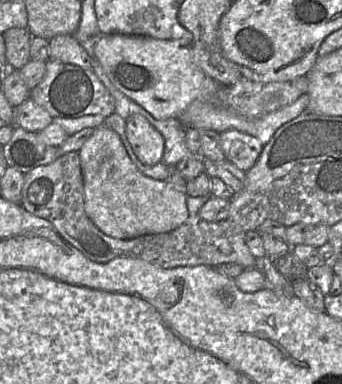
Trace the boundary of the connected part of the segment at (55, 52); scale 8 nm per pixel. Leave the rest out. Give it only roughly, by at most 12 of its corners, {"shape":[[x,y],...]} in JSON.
{"shape":[[73,34],[49,40],[49,59],[92,69]]}

